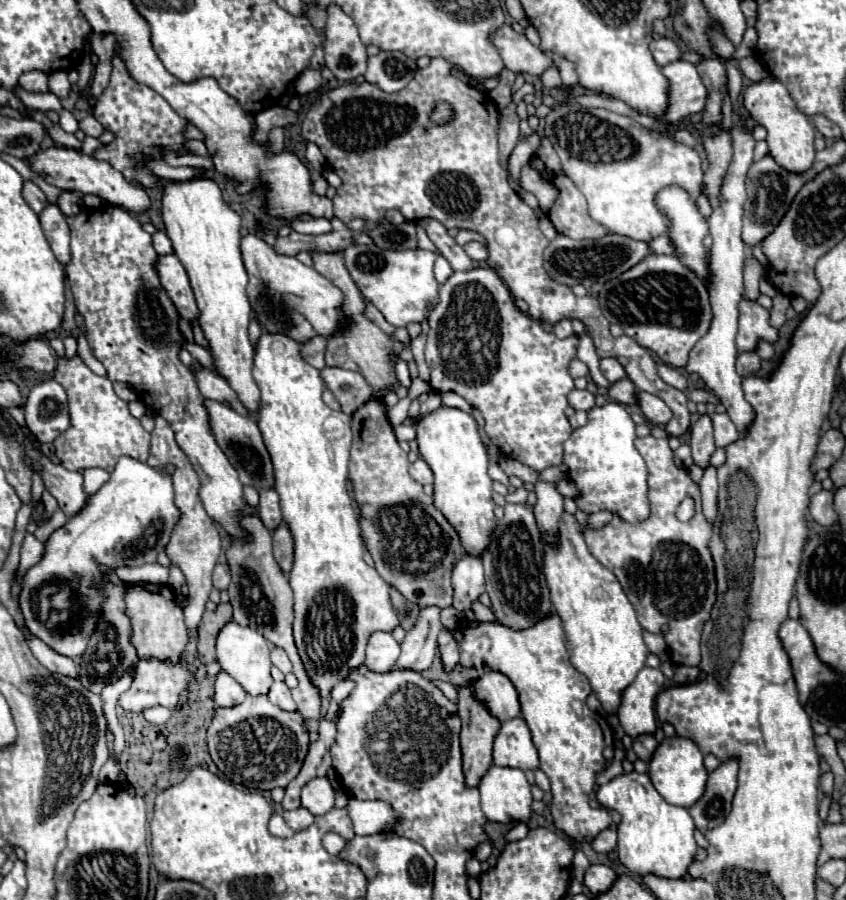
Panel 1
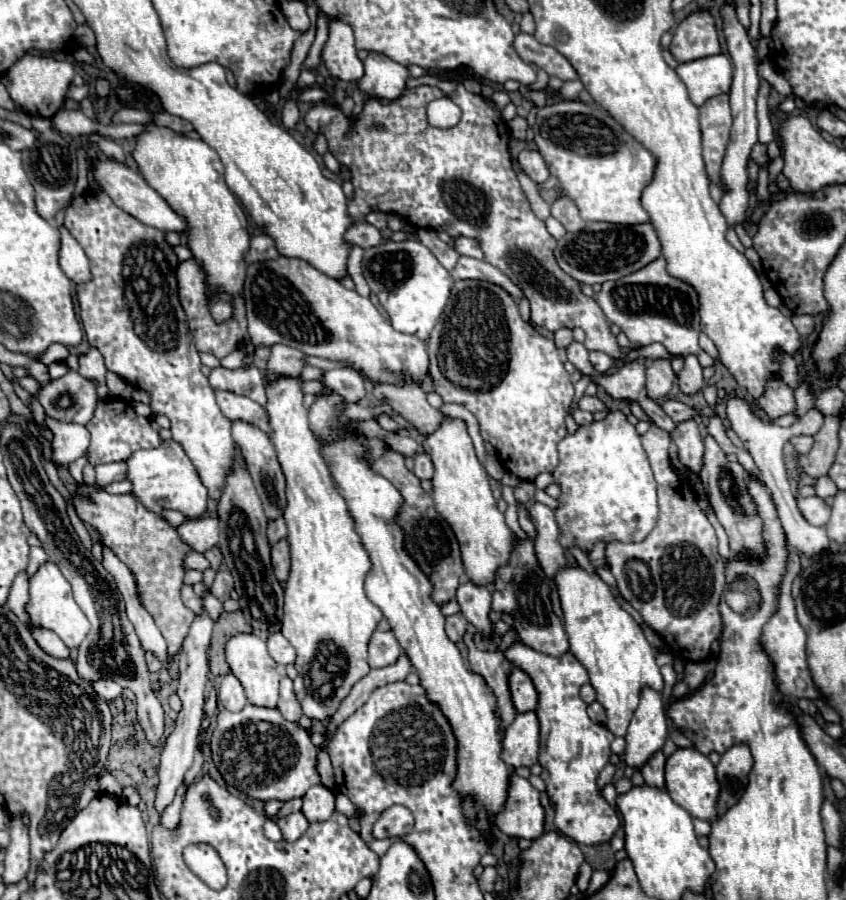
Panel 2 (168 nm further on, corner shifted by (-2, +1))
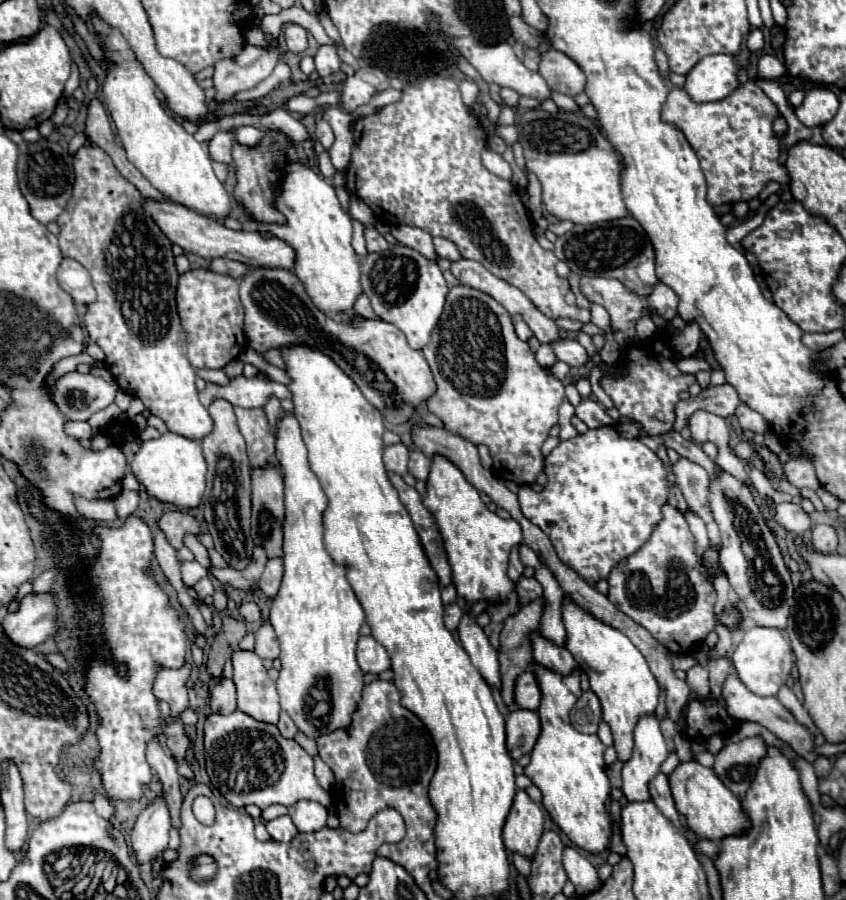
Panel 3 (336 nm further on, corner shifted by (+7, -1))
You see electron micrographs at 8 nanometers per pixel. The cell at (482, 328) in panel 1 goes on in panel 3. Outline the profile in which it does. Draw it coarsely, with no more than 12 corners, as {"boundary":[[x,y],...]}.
{"boundary":[[453,286],[423,354],[429,412],[519,486],[565,384],[509,312]]}

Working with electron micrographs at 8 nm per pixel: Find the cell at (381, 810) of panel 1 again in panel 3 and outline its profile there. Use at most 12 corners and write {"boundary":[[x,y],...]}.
{"boundary":[[249,714],[205,720],[211,784],[261,810],[331,796],[313,758]]}

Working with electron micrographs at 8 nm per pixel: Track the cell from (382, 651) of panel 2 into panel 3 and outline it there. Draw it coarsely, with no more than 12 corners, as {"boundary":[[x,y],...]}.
{"boundary":[[373,636],[359,638],[363,672],[391,668],[387,650]]}

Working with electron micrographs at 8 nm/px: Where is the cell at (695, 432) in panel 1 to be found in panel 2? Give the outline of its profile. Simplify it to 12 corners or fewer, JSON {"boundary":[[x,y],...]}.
{"boundary":[[704,440],[700,480],[730,550],[762,556],[744,468]]}

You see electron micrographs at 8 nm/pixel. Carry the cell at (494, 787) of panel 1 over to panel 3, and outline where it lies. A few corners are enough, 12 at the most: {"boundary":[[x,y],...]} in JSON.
{"boundary":[[517,790],[503,826],[511,852],[535,854],[544,832],[544,812]]}

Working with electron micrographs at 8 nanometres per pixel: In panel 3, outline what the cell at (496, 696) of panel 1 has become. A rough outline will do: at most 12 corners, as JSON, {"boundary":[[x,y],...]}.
{"boundary":[[533,672],[515,682],[515,702],[523,710],[537,710],[541,692]]}

